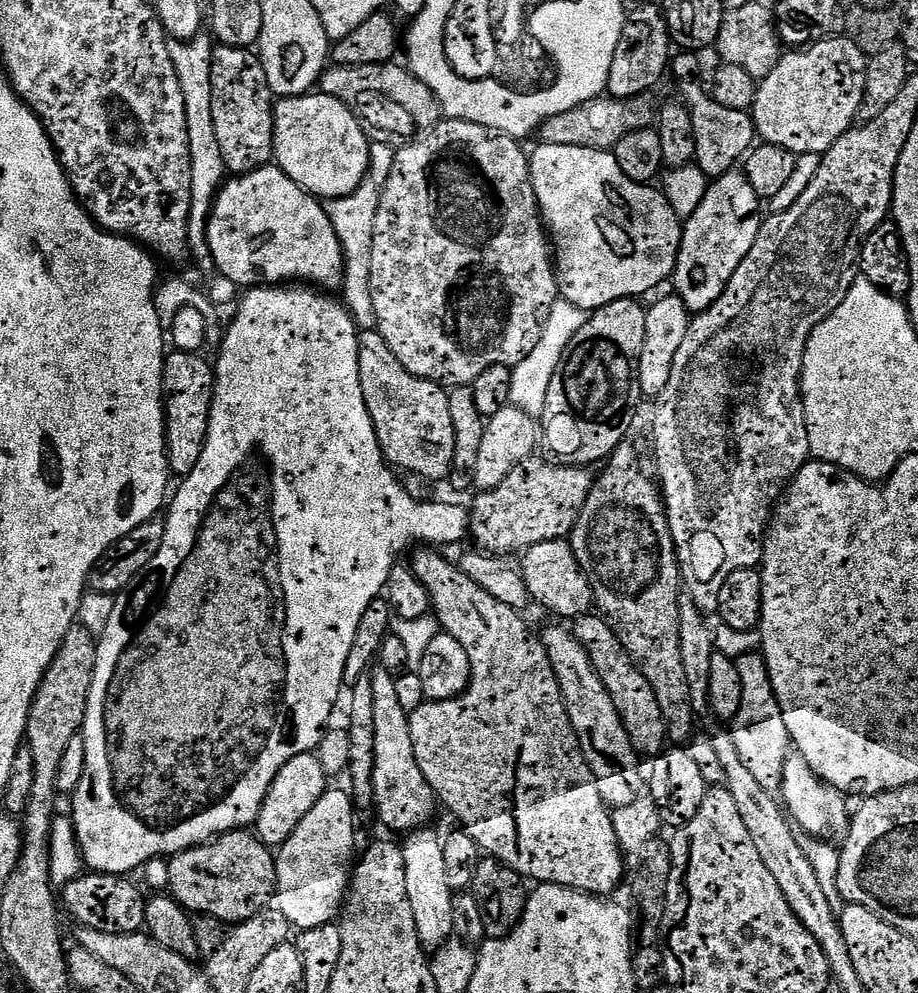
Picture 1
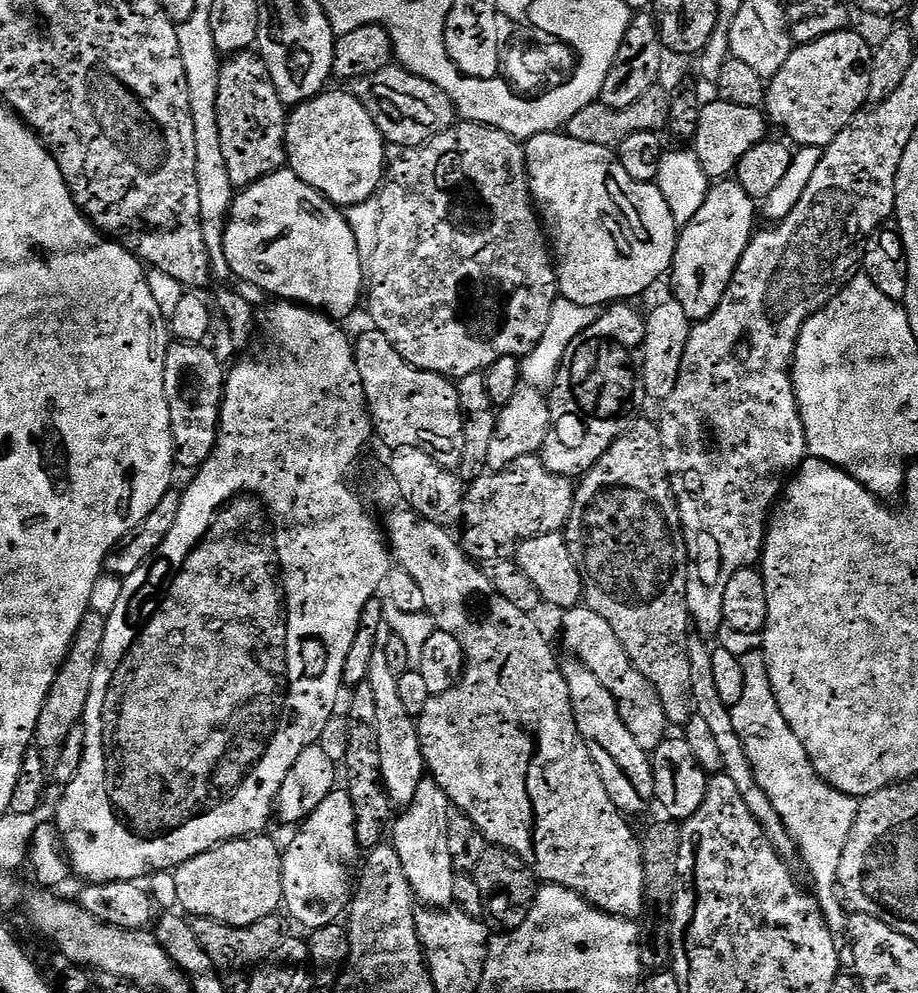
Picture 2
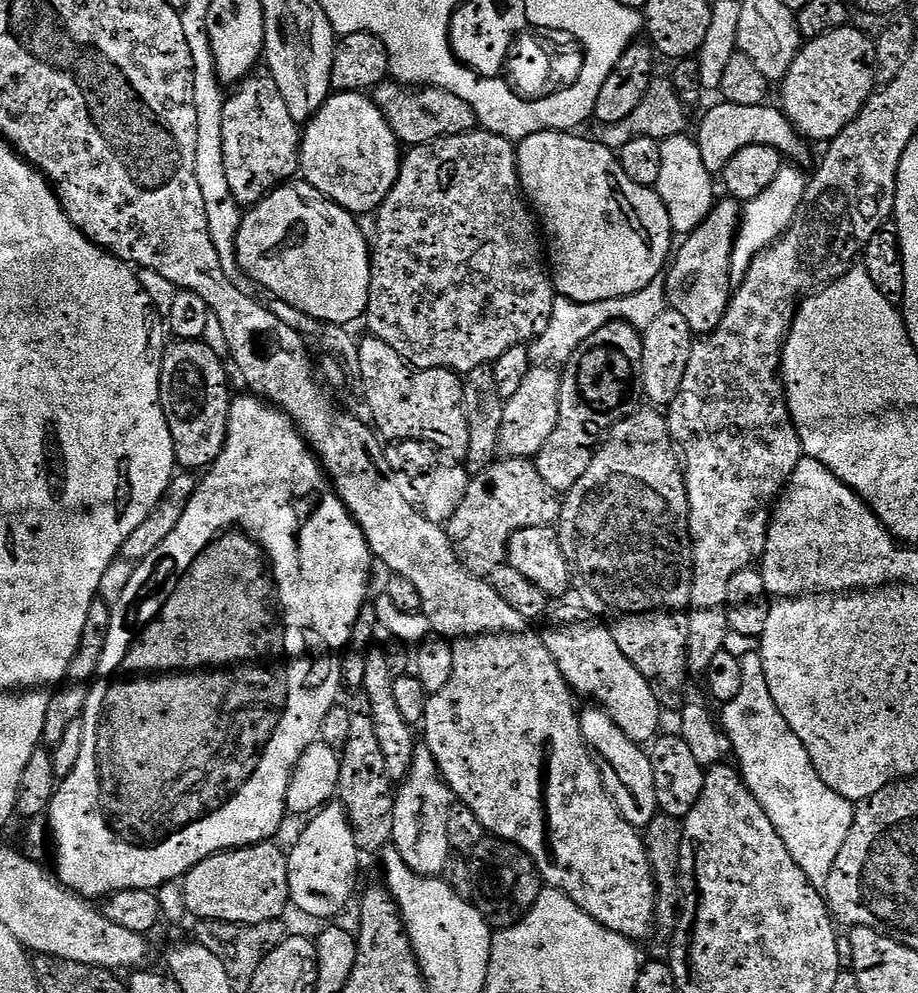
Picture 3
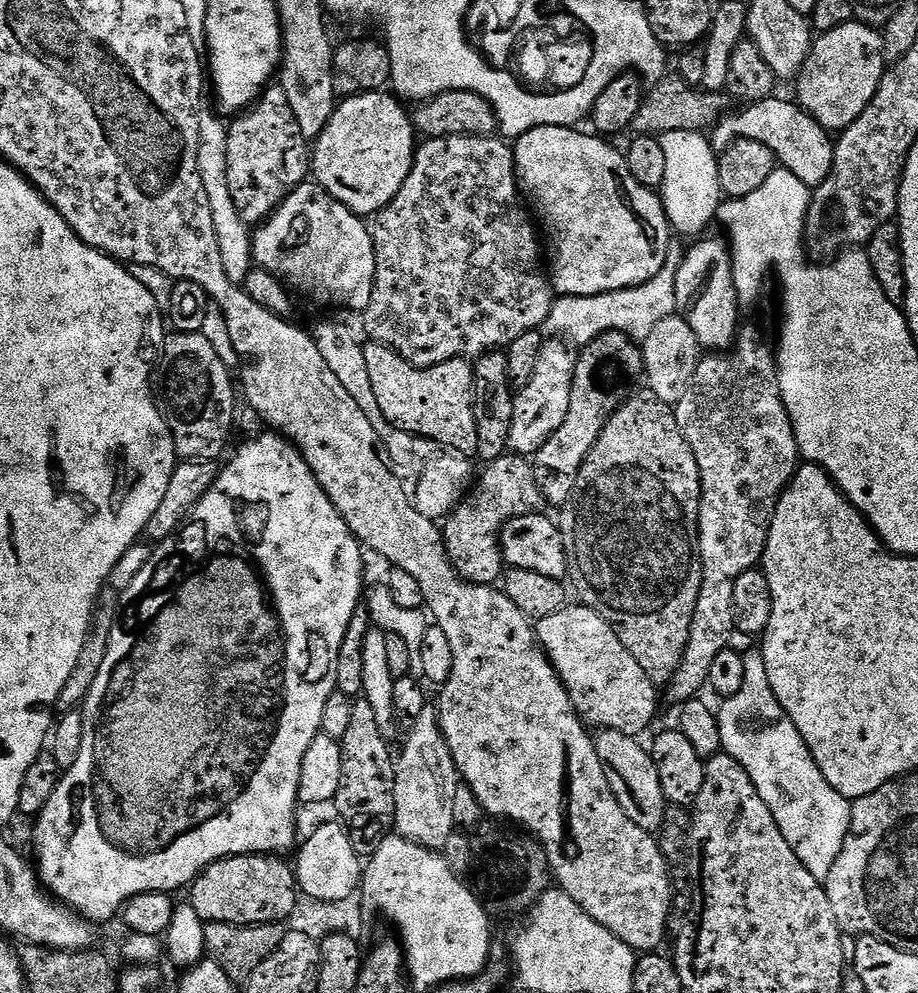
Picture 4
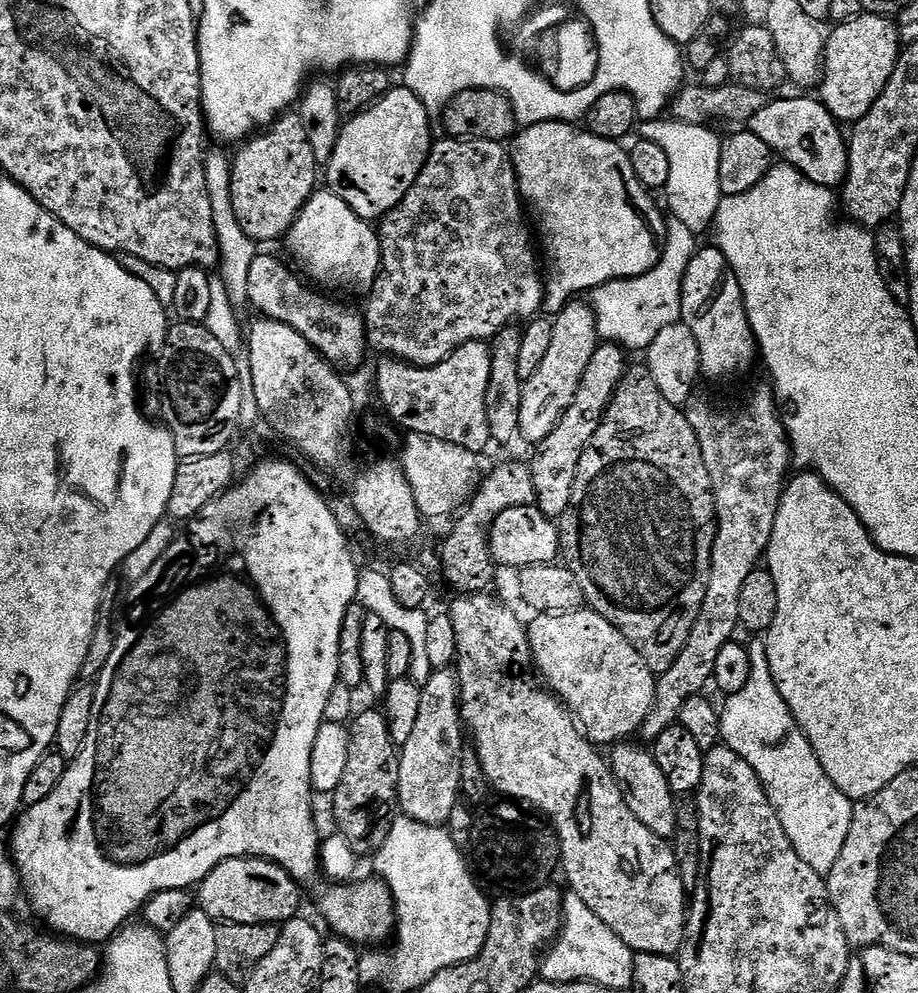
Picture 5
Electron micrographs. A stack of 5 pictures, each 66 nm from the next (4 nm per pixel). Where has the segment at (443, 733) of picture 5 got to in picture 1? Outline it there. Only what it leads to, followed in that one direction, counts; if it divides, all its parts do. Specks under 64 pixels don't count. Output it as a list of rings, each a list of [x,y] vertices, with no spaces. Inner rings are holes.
[[[424,826],[407,833],[405,840],[408,841],[403,841],[402,851],[406,870],[406,894],[410,898],[416,933],[420,936],[421,945],[439,946],[453,935],[451,904],[454,892],[446,884],[442,836]]]

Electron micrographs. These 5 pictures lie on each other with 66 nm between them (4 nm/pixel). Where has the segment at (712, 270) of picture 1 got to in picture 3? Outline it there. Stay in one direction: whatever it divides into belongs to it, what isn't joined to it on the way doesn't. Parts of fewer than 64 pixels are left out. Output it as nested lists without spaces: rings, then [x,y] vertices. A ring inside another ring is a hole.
[[[724,198],[721,204],[720,201],[713,203],[708,217],[694,231],[683,237],[684,245],[675,249],[674,259],[667,269],[667,303],[671,311],[686,318],[686,326],[690,326],[694,334],[713,332],[728,309],[728,302],[734,291],[732,246],[736,242],[736,230],[740,226],[741,215],[741,205],[731,198]]]

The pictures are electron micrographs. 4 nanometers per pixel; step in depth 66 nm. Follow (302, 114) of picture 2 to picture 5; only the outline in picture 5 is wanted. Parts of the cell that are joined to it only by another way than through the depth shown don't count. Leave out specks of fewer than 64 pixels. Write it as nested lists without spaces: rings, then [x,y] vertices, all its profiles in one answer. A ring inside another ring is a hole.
[[[396,86],[387,91],[374,104],[353,115],[341,127],[332,157],[326,162],[327,187],[338,198],[342,198],[342,202],[346,202],[346,206],[350,206],[354,214],[369,222],[379,221],[387,212],[398,207],[402,198],[406,198],[410,186],[414,186],[422,166],[428,161],[434,143],[432,124],[428,119],[428,107],[409,88]]]

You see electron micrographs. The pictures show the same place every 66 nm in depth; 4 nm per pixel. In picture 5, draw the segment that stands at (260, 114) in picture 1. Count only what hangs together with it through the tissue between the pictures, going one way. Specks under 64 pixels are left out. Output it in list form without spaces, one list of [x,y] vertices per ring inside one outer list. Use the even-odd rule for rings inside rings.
[[[284,114],[267,130],[253,135],[244,146],[236,160],[234,156],[231,161],[232,205],[238,226],[257,242],[287,237],[304,203],[318,188],[318,161],[314,158],[306,126],[299,115]]]

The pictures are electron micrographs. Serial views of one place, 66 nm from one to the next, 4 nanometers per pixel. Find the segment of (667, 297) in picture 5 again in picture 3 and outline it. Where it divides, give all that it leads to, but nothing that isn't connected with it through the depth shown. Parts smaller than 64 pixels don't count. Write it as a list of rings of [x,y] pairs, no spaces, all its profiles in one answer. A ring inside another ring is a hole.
[[[657,282],[638,290],[629,296],[579,304],[573,300],[556,298],[552,301],[552,317],[541,336],[536,337],[530,348],[530,355],[536,362],[563,362],[572,355],[579,341],[590,338],[590,334],[598,334],[602,326],[615,320],[624,320],[637,330],[643,330],[654,322],[666,310],[666,288],[663,283]]]

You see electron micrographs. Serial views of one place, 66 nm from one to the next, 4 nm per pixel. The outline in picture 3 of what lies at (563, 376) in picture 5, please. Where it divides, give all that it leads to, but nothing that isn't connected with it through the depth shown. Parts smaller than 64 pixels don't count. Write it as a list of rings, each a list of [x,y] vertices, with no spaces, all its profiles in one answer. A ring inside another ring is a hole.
[[[532,366],[526,374],[526,382],[514,394],[514,398],[504,401],[502,424],[497,438],[499,451],[508,458],[535,458],[546,446],[554,426],[558,422],[560,405],[560,372],[552,366]]]

